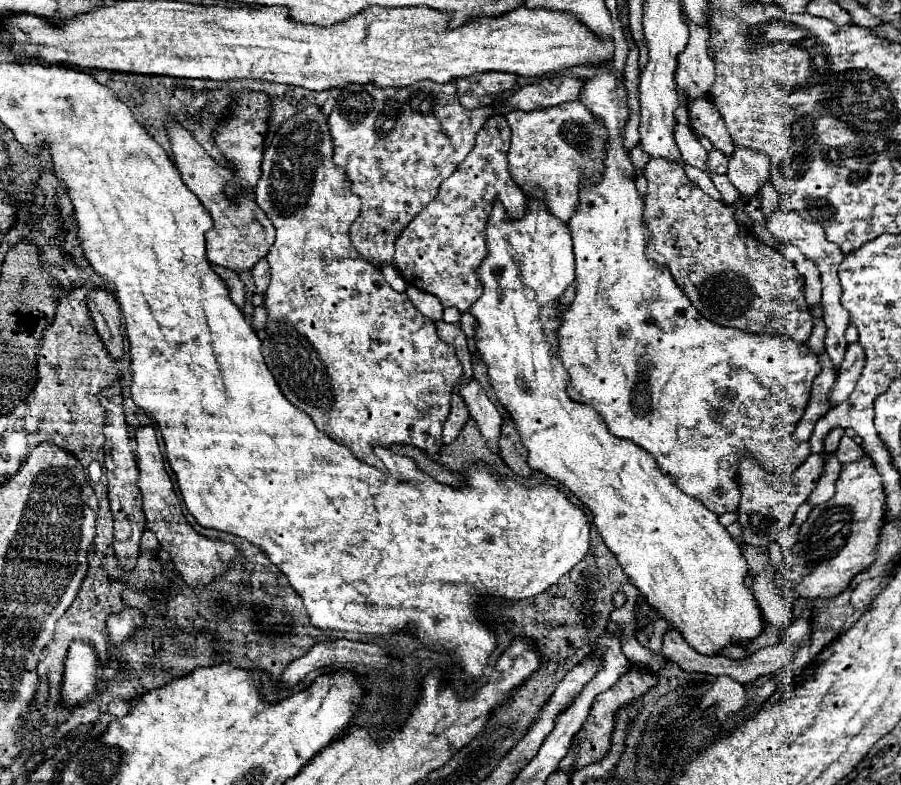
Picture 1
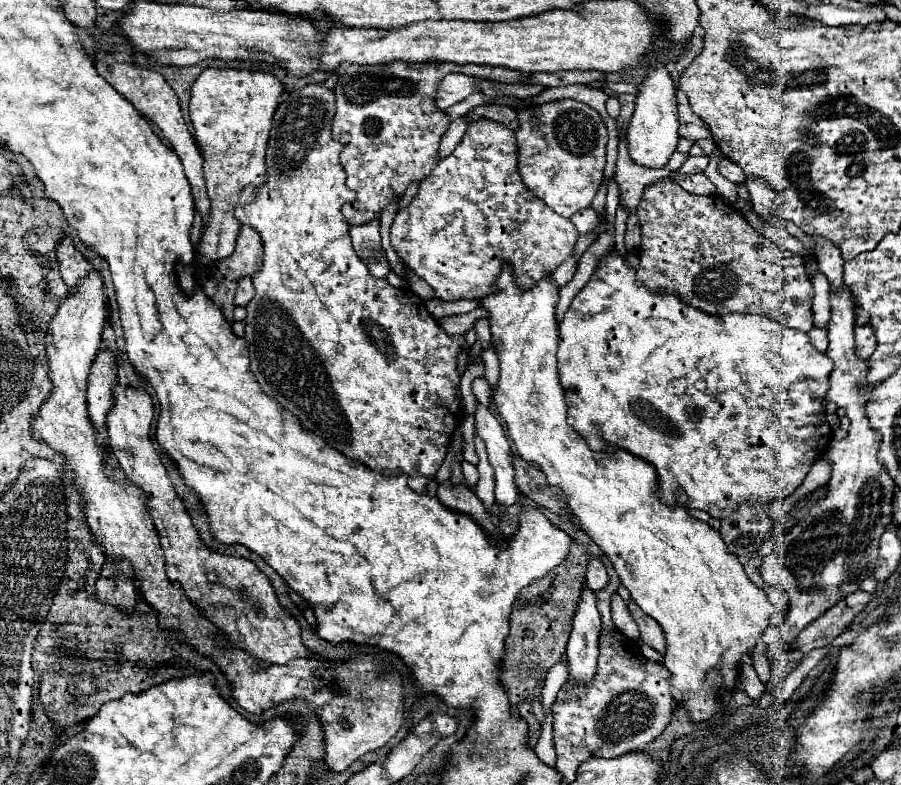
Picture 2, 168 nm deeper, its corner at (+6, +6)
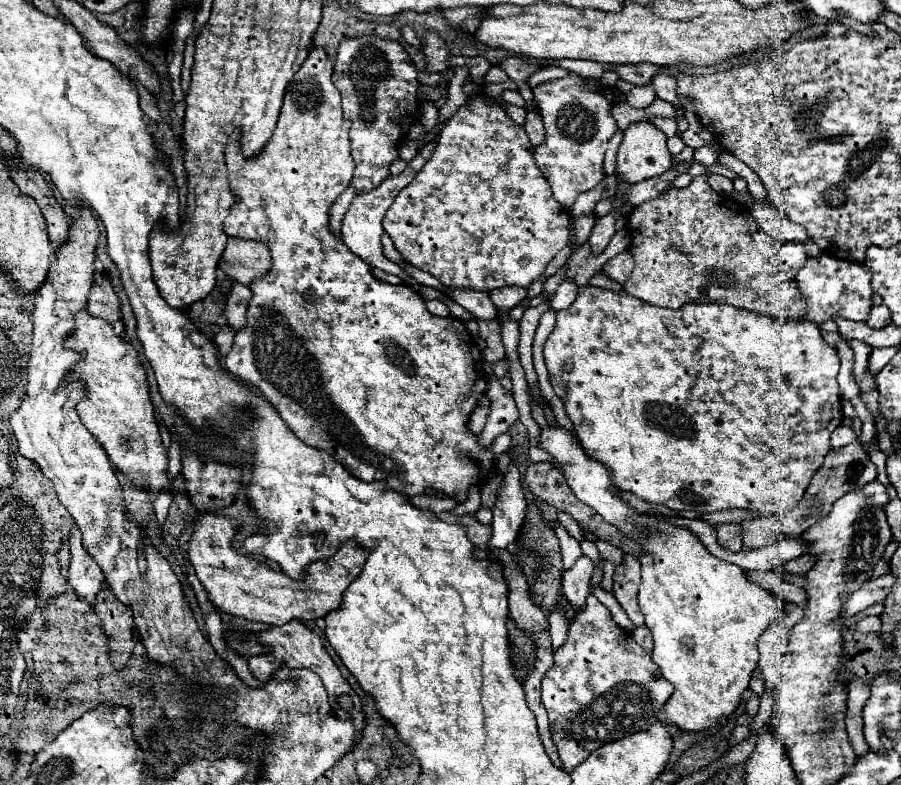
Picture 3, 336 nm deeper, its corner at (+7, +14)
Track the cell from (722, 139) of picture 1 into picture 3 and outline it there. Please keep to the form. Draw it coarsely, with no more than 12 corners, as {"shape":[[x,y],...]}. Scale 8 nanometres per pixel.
{"shape":[[649,119],[667,137],[677,133],[677,119]]}

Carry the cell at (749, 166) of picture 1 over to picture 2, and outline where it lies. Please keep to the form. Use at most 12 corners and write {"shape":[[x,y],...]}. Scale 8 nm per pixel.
{"shape":[[760,177],[746,179],[754,211],[774,209],[774,193]]}

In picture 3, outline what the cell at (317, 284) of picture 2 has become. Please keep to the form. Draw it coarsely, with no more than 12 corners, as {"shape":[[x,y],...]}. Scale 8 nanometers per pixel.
{"shape":[[309,47],[261,153],[225,369],[349,473],[459,503],[495,473],[465,323],[329,231],[351,121]]}

